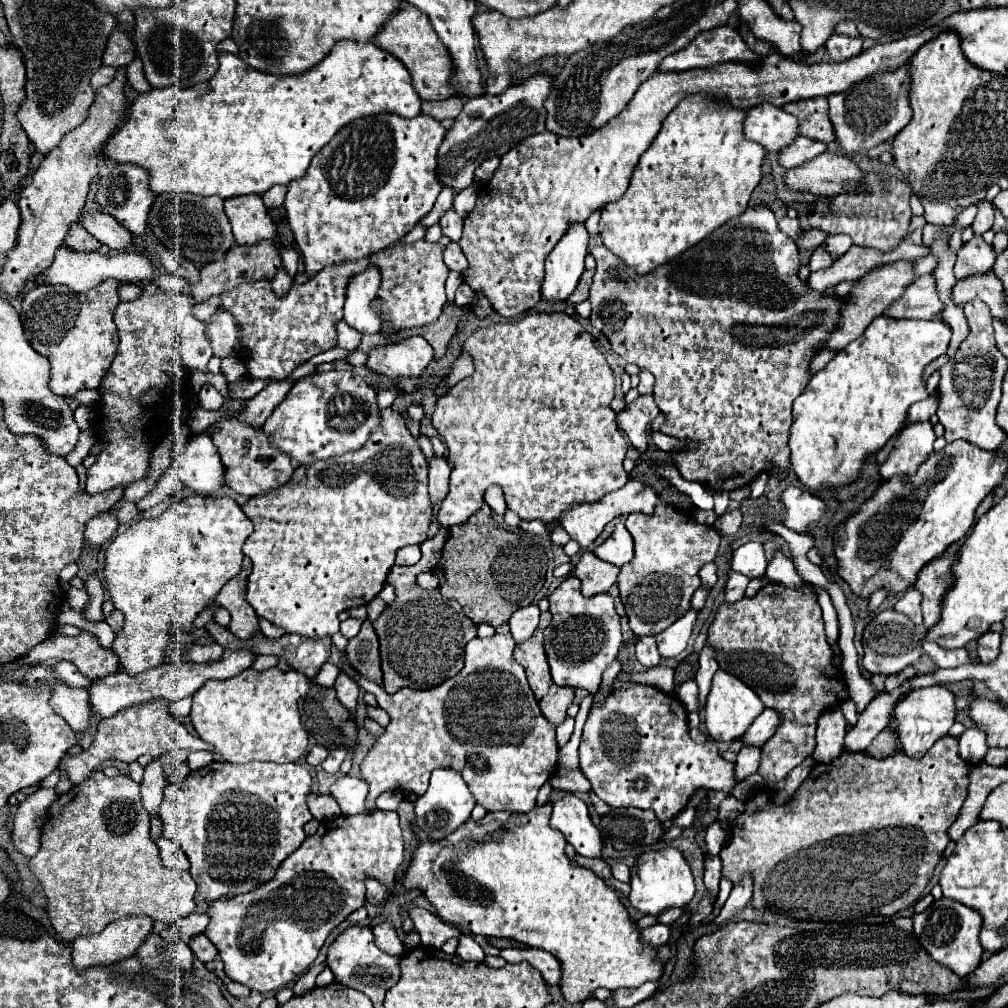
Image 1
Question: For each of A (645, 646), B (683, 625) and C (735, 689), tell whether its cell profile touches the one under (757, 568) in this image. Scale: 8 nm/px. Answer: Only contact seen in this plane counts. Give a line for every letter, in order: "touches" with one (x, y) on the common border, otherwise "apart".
A: apart
B: apart
C: apart

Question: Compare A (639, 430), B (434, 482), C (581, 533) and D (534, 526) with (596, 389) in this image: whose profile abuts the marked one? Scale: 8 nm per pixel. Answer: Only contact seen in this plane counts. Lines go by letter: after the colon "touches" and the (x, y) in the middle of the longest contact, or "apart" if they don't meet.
A: touches (617, 424)
B: touches (448, 486)
C: touches (590, 501)
D: touches (535, 519)

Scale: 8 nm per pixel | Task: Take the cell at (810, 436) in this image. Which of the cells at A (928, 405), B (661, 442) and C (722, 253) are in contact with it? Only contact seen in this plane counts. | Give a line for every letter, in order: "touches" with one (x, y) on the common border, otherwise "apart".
A: touches (913, 404)
B: apart
C: touches (792, 420)

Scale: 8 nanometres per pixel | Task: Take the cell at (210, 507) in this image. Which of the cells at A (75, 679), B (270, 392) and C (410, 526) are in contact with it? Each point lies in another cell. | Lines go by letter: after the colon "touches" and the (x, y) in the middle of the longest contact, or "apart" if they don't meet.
A: apart
B: apart
C: touches (253, 528)

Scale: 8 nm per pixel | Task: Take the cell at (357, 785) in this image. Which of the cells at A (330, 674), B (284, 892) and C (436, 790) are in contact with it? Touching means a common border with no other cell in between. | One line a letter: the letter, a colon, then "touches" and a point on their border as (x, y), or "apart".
A: apart
B: touches (352, 813)
C: apart

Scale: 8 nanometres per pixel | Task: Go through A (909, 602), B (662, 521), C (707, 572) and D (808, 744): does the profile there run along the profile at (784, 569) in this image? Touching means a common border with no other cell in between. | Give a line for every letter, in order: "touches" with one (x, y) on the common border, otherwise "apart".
A: apart
B: apart
C: apart
D: touches (787, 586)

